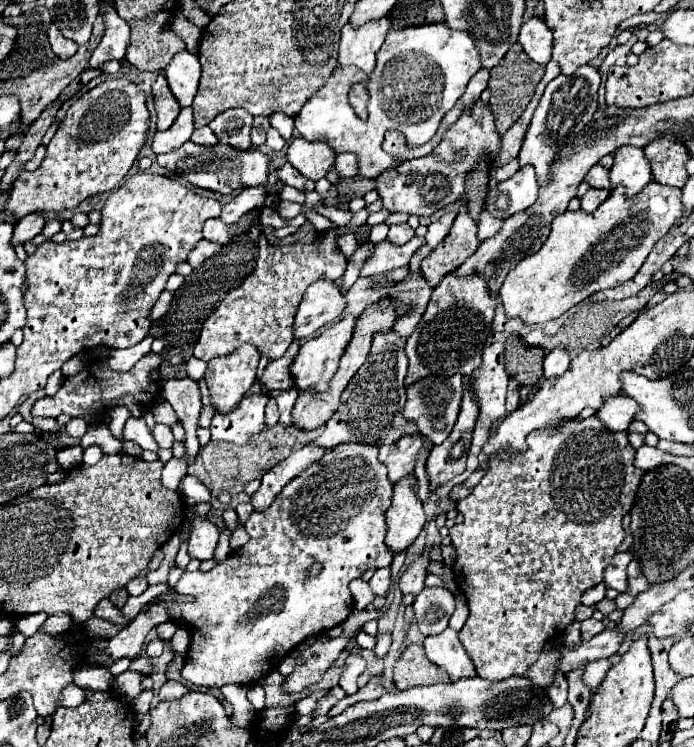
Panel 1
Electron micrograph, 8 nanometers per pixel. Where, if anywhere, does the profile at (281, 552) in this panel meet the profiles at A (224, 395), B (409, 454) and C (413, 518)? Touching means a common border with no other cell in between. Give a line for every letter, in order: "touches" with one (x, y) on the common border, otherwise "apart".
A: apart
B: touches (384, 466)
C: touches (386, 523)

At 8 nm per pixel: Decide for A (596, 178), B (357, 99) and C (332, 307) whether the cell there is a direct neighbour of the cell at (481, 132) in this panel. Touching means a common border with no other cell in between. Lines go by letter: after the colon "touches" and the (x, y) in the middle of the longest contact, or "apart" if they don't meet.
A: apart
B: apart
C: apart

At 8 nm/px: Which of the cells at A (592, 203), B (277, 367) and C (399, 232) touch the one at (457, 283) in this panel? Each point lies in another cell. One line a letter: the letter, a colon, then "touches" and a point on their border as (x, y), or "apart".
A: apart
B: apart
C: apart

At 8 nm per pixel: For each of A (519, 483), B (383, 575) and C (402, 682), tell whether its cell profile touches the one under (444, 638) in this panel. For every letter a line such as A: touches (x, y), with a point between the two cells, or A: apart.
A: touches (467, 653)
B: apart
C: touches (435, 663)

